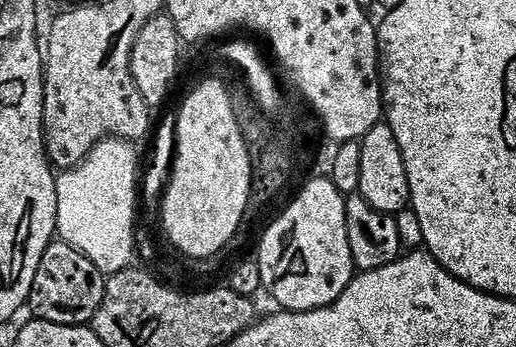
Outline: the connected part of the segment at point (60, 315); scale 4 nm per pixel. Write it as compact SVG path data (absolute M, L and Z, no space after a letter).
M53 242L44 251L32 282L29 307L34 307L39 317L57 324L86 326L102 305L106 293L104 274L80 250L61 242Z

